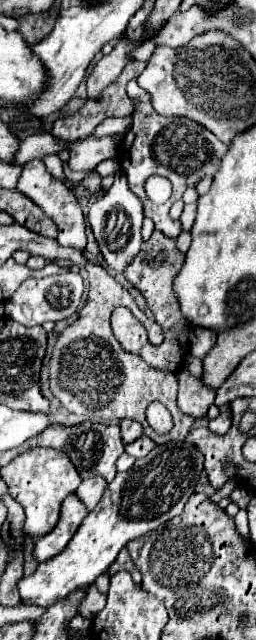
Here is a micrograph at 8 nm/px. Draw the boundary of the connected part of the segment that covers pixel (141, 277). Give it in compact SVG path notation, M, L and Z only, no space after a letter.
M154 231L152 237L142 243L142 249L136 255L136 259L124 269L124 277L144 295L148 307L152 309L152 313L156 317L156 323L162 327L164 343L158 345L158 347L152 347L148 343L146 333L142 337L120 335L122 339L118 339L118 341L122 343L122 347L126 351L142 355L150 365L160 367L164 371L178 371L178 369L182 369L184 367L184 357L188 353L188 331L190 331L190 327L188 327L186 317L180 311L178 297L174 295L174 279L176 279L178 271L182 269L182 263L184 263L184 255L176 249L176 239L172 239L172 237L168 237L168 235L160 233L160 231Z

